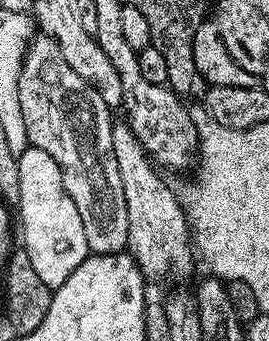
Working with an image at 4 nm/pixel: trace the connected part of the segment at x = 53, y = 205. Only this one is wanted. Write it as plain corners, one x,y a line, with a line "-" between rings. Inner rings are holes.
28,145
18,157
17,169
18,188
21,190
18,212
24,226
22,250
26,257
30,257
40,280
46,281
50,288
61,287
66,277
70,277
70,273
74,273
74,269
78,269
90,254
86,229
82,229
82,216
66,191
59,163
45,150

